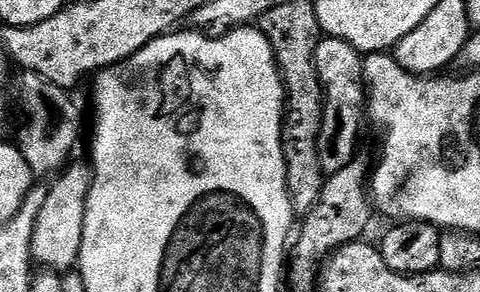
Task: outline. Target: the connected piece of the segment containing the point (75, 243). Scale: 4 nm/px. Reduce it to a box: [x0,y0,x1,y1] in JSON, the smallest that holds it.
[32,163,93,274]

